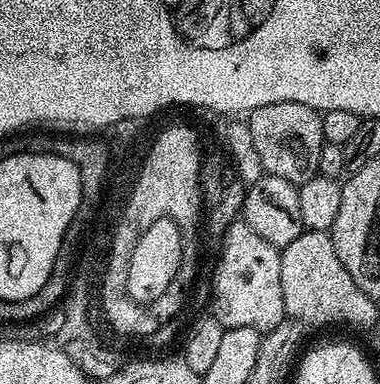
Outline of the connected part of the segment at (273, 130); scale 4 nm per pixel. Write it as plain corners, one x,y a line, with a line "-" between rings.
275,102
254,108
246,118
250,128
250,137
254,140
254,149
258,151
258,160
262,160
262,168
265,174
282,176
282,180
297,184
317,177
318,156
322,152
325,140
322,136
321,111
313,106
298,104
297,102

